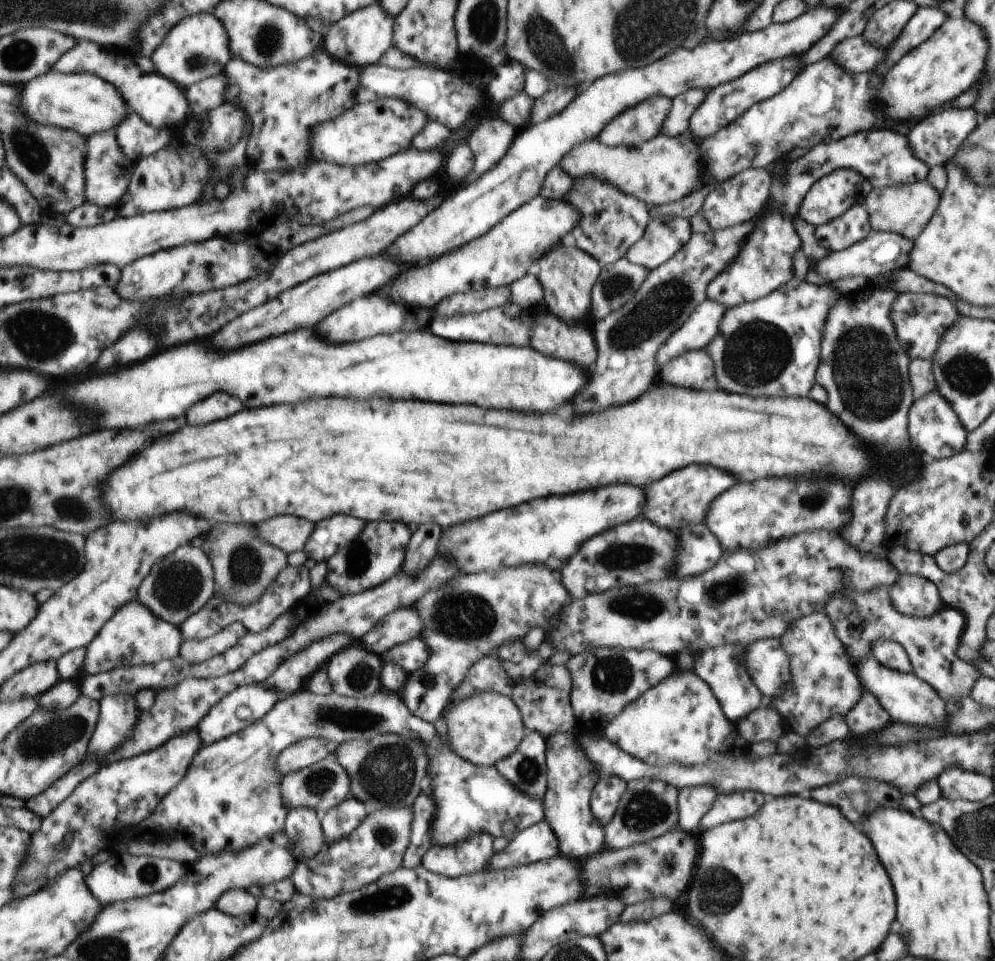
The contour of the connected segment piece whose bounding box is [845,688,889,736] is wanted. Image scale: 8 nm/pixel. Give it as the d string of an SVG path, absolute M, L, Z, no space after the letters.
M867 690L861 691L861 700L857 702L857 706L853 710L849 710L845 714L846 724L851 724L851 732L857 736L865 736L867 732L877 732L883 726L887 726L889 722L889 712L885 712L877 698L871 696Z

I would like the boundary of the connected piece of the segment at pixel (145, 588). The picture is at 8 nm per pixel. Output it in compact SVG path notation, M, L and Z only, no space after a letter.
M183 545L165 558L158 560L139 587L135 600L147 605L159 618L180 628L190 616L196 615L217 592L214 565L202 548Z

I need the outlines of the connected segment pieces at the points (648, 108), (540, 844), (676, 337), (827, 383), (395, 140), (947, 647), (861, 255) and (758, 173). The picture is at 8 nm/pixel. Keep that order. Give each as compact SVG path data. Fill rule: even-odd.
M661 94L653 95L626 108L610 120L607 128L602 128L596 139L610 147L631 147L646 142L659 132L659 126L670 110L671 100Z
M544 820L524 828L501 852L494 852L487 862L489 870L503 870L513 866L528 865L559 854L553 831Z
M705 298L658 348L655 358L657 366L663 366L687 351L705 349L721 330L722 316L726 310L723 305Z
M867 280L859 290L839 297L831 306L822 328L821 354L819 372L815 372L815 382L827 392L827 408L831 414L839 416L847 428L855 428L867 444L875 444L879 452L891 454L901 452L911 446L907 438L907 408L913 404L913 389L909 383L910 357L902 345L898 344L894 323L890 320L890 304L897 296L891 289L876 289Z
M399 97L359 103L337 119L314 129L312 162L329 161L351 166L379 163L411 146L412 140L428 122L431 120L428 120L428 114L423 109L415 108L407 101L399 100Z
M879 587L871 592L859 592L853 590L843 590L835 596L831 596L827 600L827 604L823 606L833 632L837 634L837 640L841 640L845 652L851 656L851 660L859 660L863 656L867 656L871 652L871 642L878 639L893 641L902 645L906 649L907 656L913 670L915 664L915 676L927 680L927 684L935 684L933 688L938 692L939 696L947 702L950 698L968 696L970 686L979 678L976 668L966 662L963 662L957 655L956 650L960 644L960 638L965 626L964 616L951 607L944 606L931 617L910 617L900 613L891 602L891 596L888 593L889 588Z
M870 229L864 239L842 251L828 252L825 258L811 264L810 268L813 267L819 276L829 282L850 276L862 276L871 279L883 273L907 268L909 266L910 252L913 248L914 242L899 233Z
M749 168L719 183L703 200L699 214L709 223L711 230L726 229L751 220L763 211L770 196L770 174L762 169Z

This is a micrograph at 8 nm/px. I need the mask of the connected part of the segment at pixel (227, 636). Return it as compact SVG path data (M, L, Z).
M240 622L230 624L220 633L204 639L191 639L183 643L181 656L191 664L199 664L218 654L223 654L239 644L248 633L248 628Z

